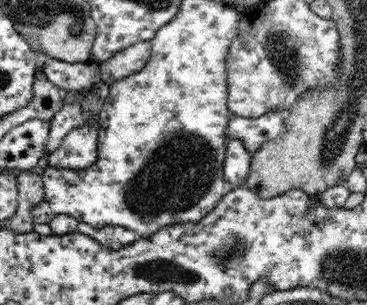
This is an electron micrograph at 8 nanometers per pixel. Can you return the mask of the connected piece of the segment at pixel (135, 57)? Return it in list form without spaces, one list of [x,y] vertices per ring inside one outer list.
[[[138,41],[128,49],[118,51],[114,57],[100,63],[102,81],[110,86],[116,81],[142,71],[150,59],[150,53],[151,41]]]

